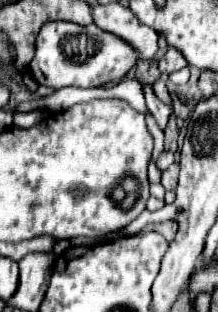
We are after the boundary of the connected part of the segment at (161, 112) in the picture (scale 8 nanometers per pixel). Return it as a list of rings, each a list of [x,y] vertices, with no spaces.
[[[144,84],[144,96],[146,96],[146,106],[148,106],[150,114],[156,118],[158,126],[164,130],[164,126],[166,126],[166,122],[168,122],[168,116],[172,114],[172,108],[166,106],[166,104],[162,104],[162,102],[156,98],[156,94],[154,94],[154,90],[152,90],[152,84]]]

